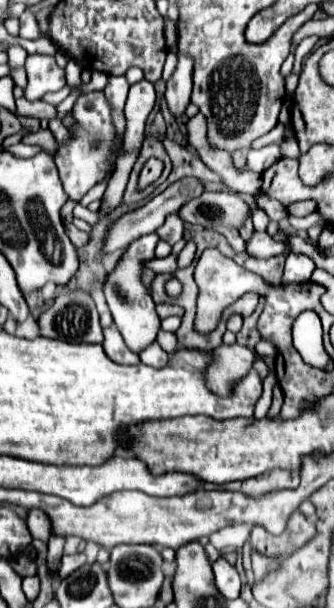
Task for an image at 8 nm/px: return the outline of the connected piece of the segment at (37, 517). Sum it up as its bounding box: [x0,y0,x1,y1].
[27,509,51,541]

